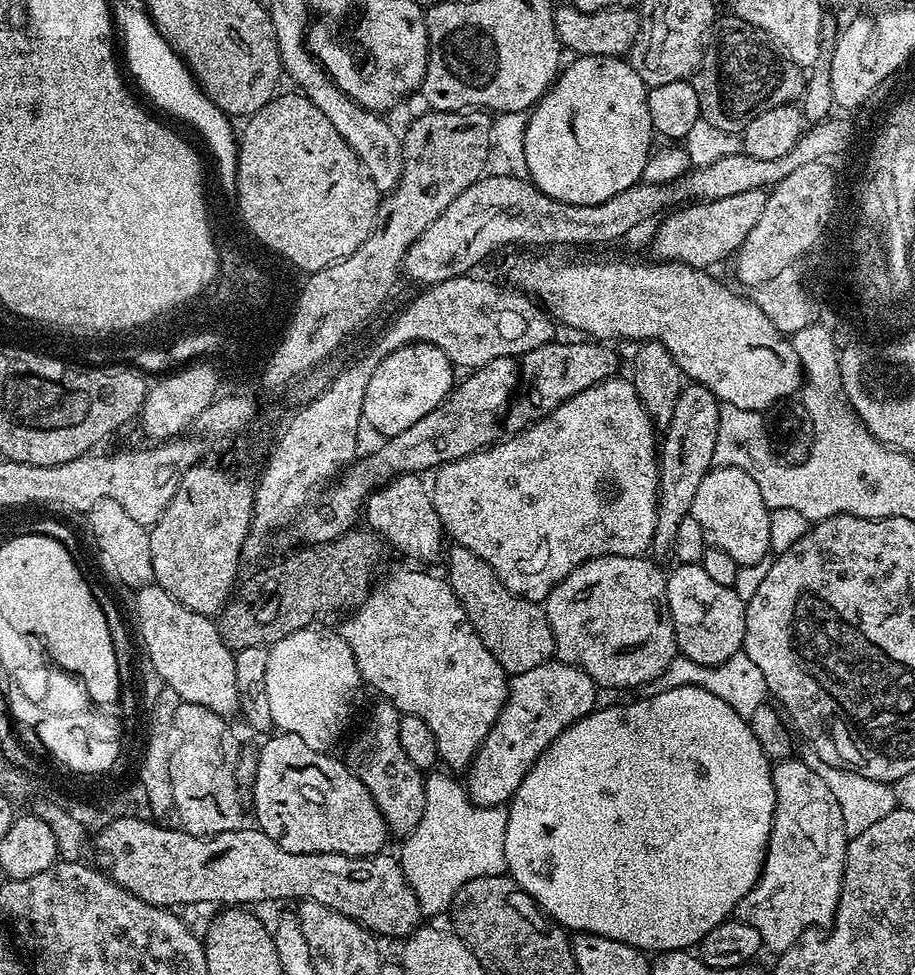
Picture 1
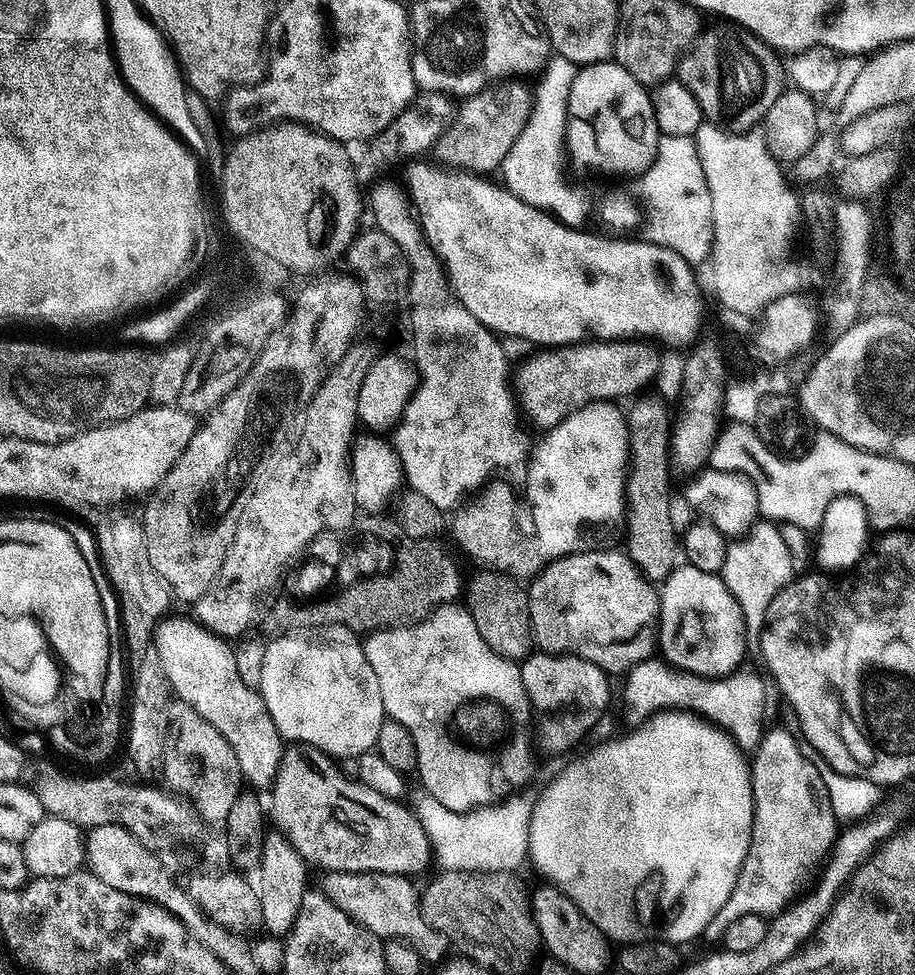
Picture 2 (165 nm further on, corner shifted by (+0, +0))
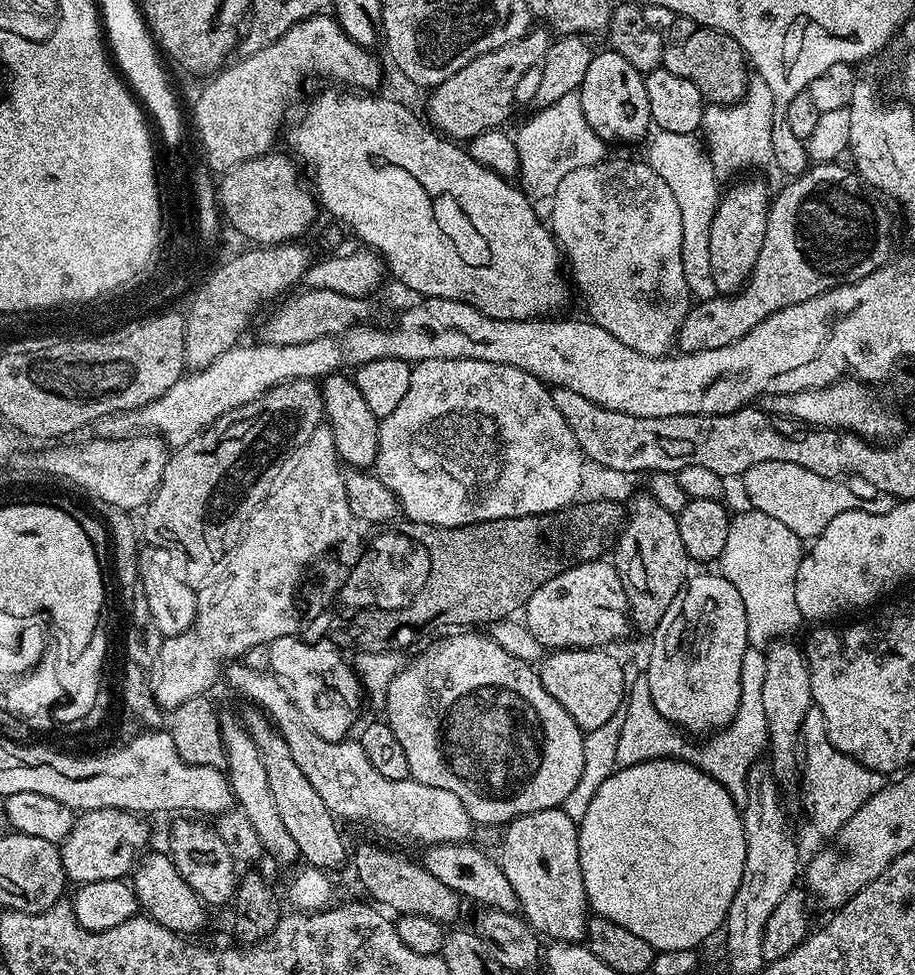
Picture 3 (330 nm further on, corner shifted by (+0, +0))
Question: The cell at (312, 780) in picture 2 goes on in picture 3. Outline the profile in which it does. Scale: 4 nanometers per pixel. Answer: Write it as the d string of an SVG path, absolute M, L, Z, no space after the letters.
M434 844L423 849L424 858L422 865L438 882L443 882L450 890L454 890L465 901L474 900L485 909L504 911L511 913L520 912L520 899L514 894L514 886L510 886L510 878L500 869L499 863L486 856L478 848L470 848L470 845L458 844Z

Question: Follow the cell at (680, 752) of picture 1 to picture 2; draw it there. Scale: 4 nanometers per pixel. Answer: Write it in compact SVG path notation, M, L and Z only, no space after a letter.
M660 710L652 714L644 724L630 732L630 736L617 735L599 743L596 750L574 763L562 776L558 777L532 806L532 821L528 835L528 855L532 862L559 886L567 896L598 926L602 935L617 945L643 944L649 940L664 940L668 944L685 946L691 940L699 941L706 925L718 910L722 910L738 874L742 862L746 862L746 850L752 837L752 773L749 761L739 745L714 724L690 712Z

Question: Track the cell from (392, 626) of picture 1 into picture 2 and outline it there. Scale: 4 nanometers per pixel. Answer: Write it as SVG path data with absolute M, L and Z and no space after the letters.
M456 602L444 604L421 624L371 633L363 641L363 647L371 669L378 676L385 717L406 726L406 730L410 730L410 738L414 738L414 750L418 750L416 772L418 777L420 776L421 782L424 783L425 789L423 791L438 802L442 802L442 806L446 806L446 810L474 812L477 808L489 808L492 805L507 801L513 794L524 790L524 787L535 778L536 756L532 753L534 709L532 698L526 694L526 686L522 686L520 664L515 660L506 659L502 654L490 650L490 646L486 646L486 638L482 638L482 634L478 634L478 626L474 626L474 618L468 613L467 607Z

